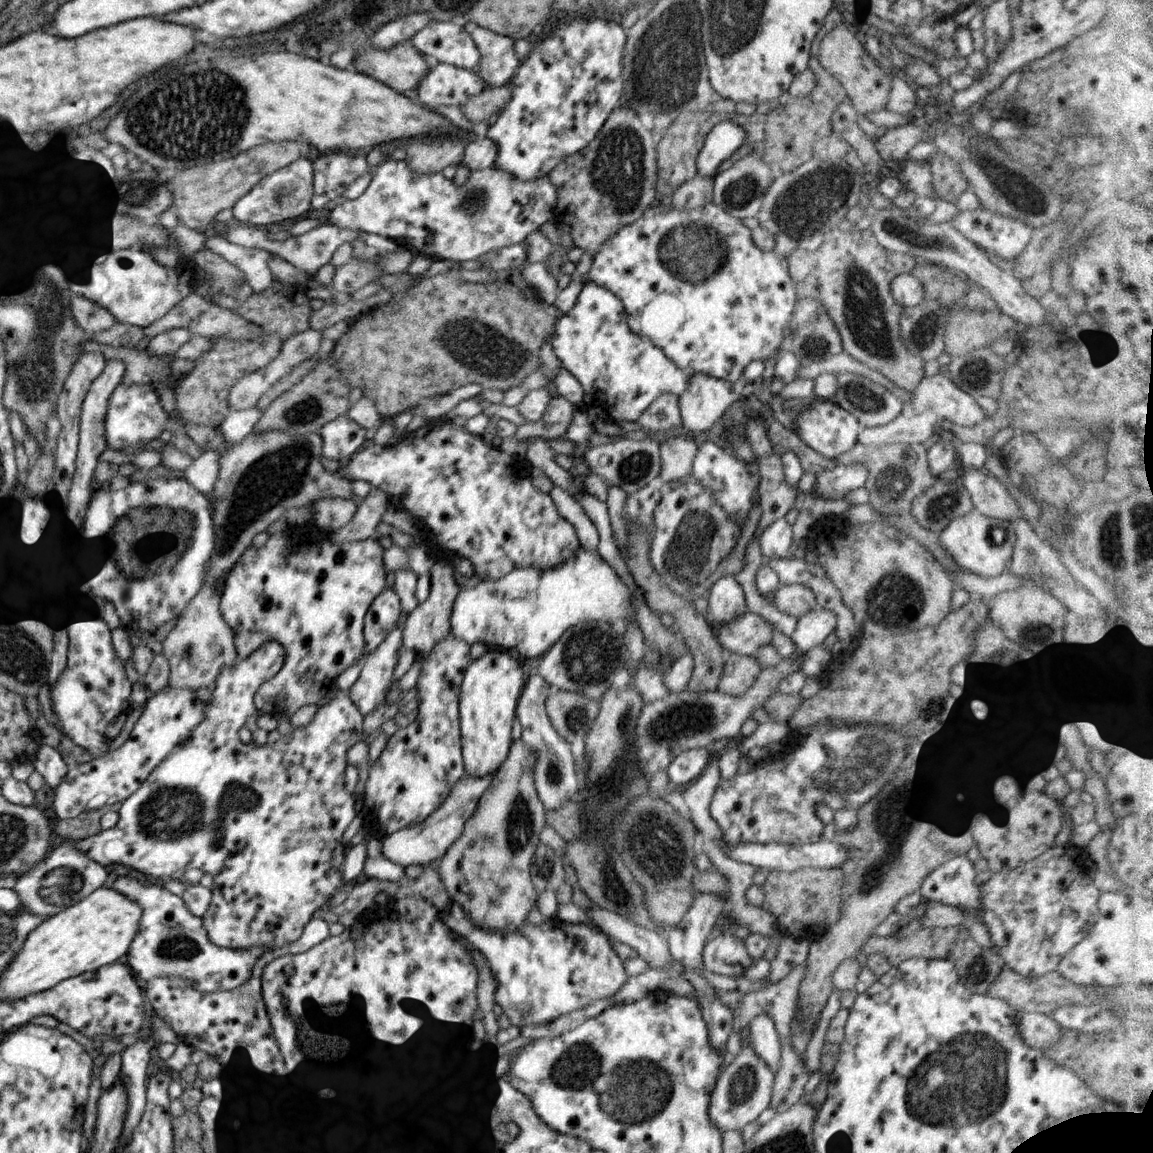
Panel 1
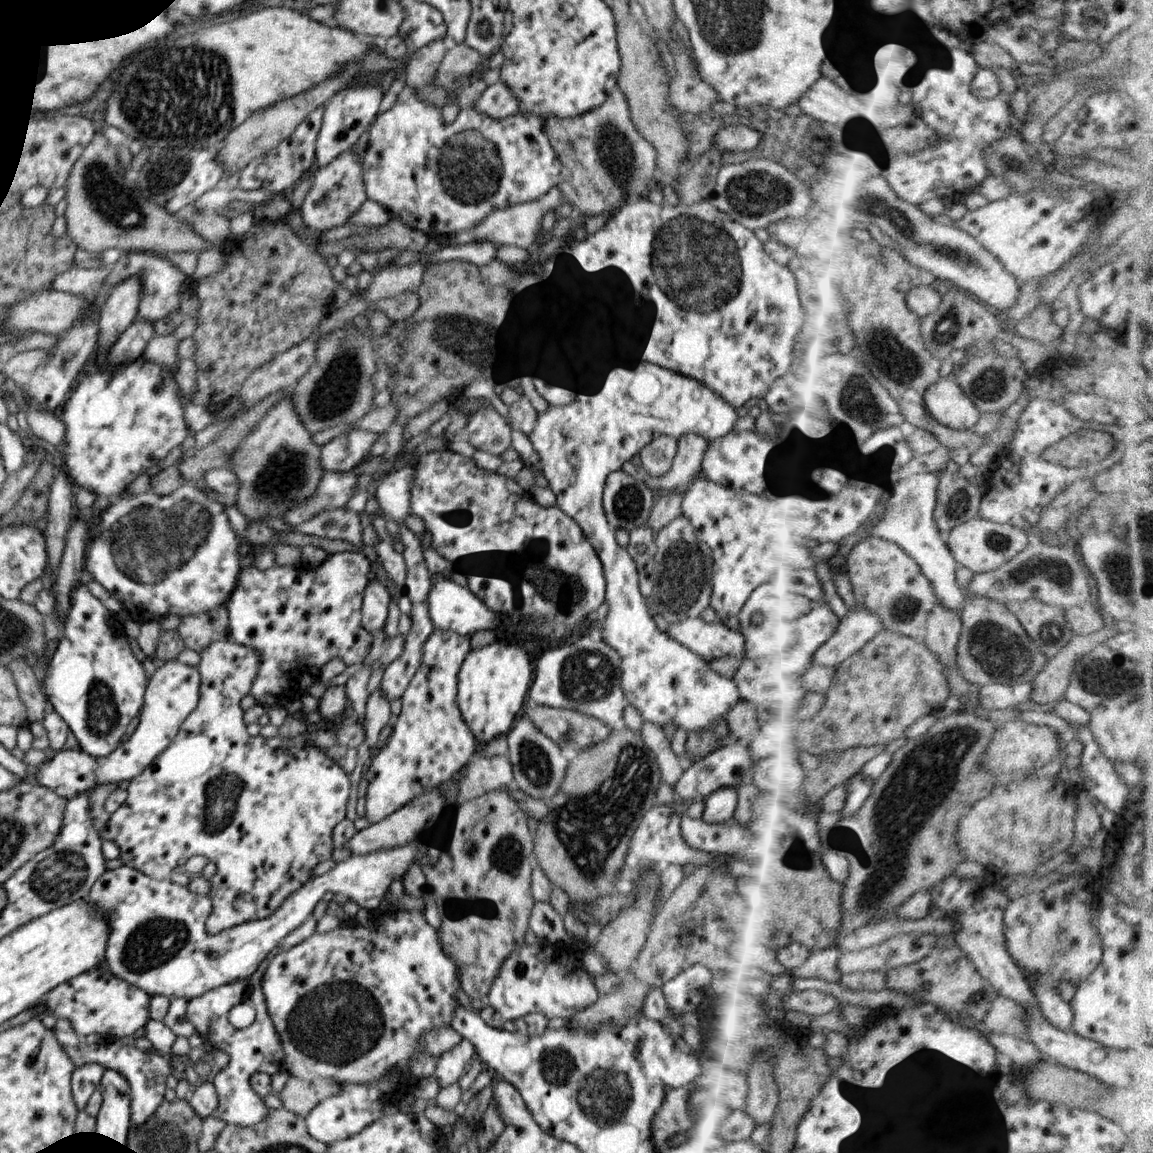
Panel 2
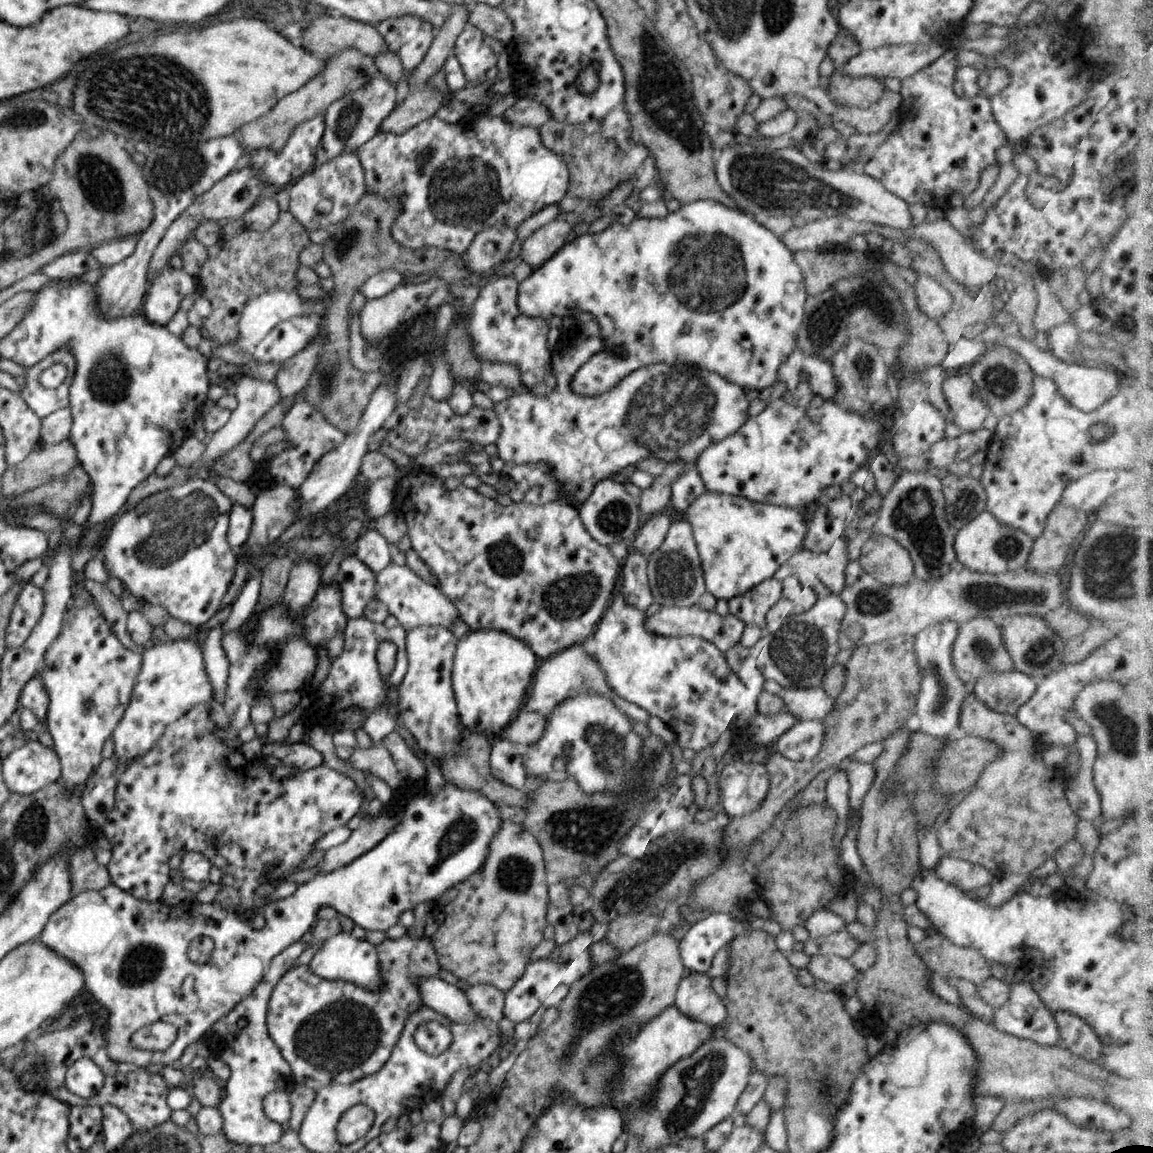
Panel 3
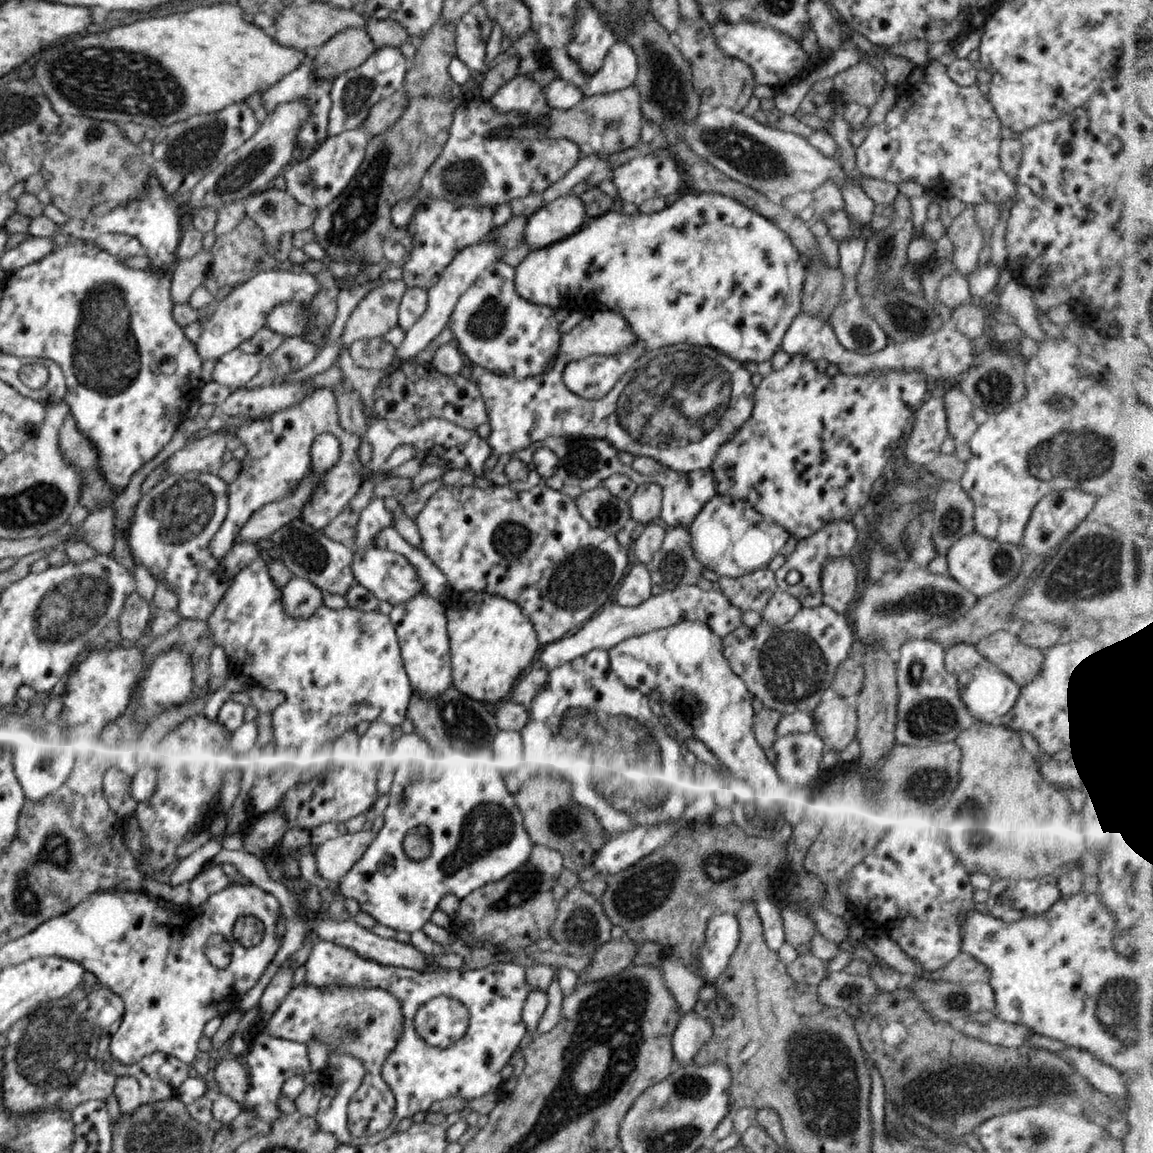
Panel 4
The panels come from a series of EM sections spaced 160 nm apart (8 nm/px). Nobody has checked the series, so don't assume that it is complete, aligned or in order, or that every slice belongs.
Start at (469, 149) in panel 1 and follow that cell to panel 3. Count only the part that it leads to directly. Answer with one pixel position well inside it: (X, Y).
(524, 113)

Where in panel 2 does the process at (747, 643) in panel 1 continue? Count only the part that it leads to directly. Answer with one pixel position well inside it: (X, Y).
(711, 642)

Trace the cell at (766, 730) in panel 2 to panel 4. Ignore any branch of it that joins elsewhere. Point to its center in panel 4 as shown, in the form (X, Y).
(837, 719)

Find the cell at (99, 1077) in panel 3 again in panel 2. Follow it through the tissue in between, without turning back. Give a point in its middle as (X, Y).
(96, 1003)

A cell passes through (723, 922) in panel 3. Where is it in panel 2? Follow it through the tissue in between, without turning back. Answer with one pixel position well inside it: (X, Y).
(683, 995)

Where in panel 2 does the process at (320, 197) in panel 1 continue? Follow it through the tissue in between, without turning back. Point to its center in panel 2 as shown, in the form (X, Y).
(350, 112)

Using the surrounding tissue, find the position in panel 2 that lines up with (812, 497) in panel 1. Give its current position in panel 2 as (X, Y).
(811, 510)

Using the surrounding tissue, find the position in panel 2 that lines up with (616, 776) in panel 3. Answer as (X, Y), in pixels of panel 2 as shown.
(608, 782)

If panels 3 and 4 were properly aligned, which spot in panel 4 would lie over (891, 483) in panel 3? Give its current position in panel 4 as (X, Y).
(877, 491)

